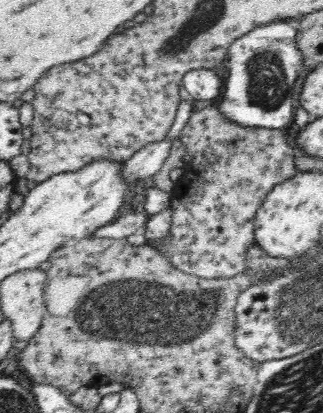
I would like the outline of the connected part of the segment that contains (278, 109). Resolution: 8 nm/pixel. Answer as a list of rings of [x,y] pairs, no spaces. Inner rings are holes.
[[[274,20],[266,26],[250,30],[250,34],[238,38],[226,53],[224,64],[228,76],[223,81],[222,97],[218,100],[218,112],[230,122],[244,128],[284,129],[291,124],[292,86],[302,67],[302,51],[296,46],[296,20]]]

